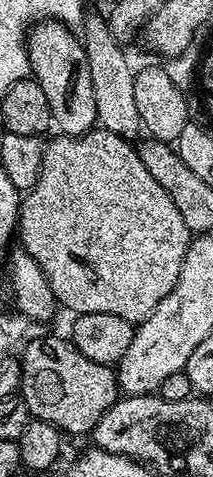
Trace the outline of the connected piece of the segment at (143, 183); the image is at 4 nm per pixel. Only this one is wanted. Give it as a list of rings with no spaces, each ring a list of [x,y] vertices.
[[[93,129],[82,133],[81,135],[57,134],[57,139],[49,138],[44,144],[42,153],[42,169],[38,175],[38,181],[30,190],[21,198],[20,201],[20,222],[18,224],[18,243],[42,269],[50,289],[54,293],[57,304],[64,307],[76,315],[85,315],[86,313],[114,313],[133,325],[143,323],[150,313],[174,289],[178,281],[178,273],[182,273],[182,261],[186,255],[188,244],[192,242],[193,232],[188,230],[186,221],[182,221],[182,213],[178,213],[178,208],[174,206],[174,201],[170,201],[170,193],[150,177],[146,165],[142,165],[140,152],[129,140],[123,139],[121,135],[115,135],[103,129]]]

